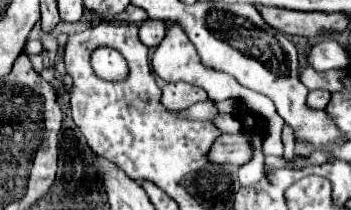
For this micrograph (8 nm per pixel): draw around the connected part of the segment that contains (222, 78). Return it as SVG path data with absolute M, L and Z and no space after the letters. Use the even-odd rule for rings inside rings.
M175 23L175 25L171 25L171 27L169 27L169 31L167 31L165 39L159 43L159 47L157 47L157 49L155 49L155 53L153 53L151 65L153 65L153 71L155 71L155 73L157 73L163 81L167 81L167 83L169 83L169 81L185 81L185 83L197 85L197 87L205 89L205 91L207 91L207 95L209 95L209 99L213 99L215 103L217 103L217 101L225 101L225 99L229 99L229 97L243 101L243 103L247 105L247 109L249 109L249 111L253 111L253 113L257 113L257 115L261 115L261 117L265 117L265 119L269 121L270 131L267 136L265 136L263 142L264 155L283 155L284 148L281 140L281 131L284 120L277 115L273 101L271 101L271 99L267 99L267 97L265 97L265 95L261 95L261 93L255 93L255 91L245 89L243 85L239 85L233 76L227 73L213 71L213 69L205 67L203 63L199 63L197 55L193 55L193 45L191 45L191 41L189 41L187 33L181 29L181 25L177 25L177 23Z

